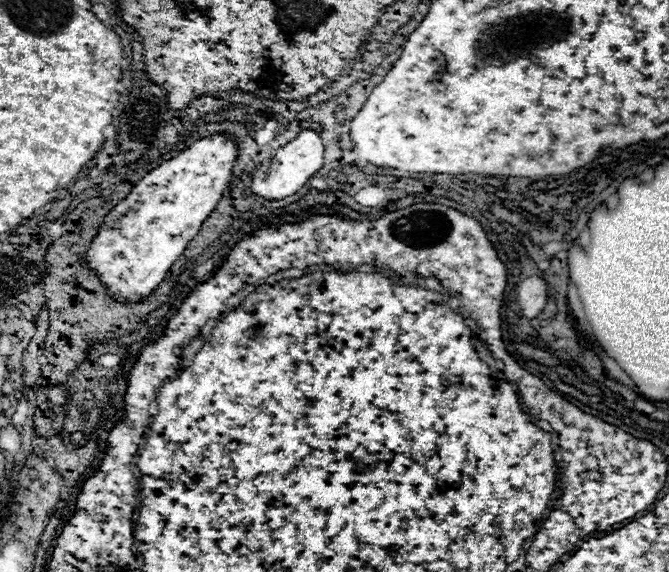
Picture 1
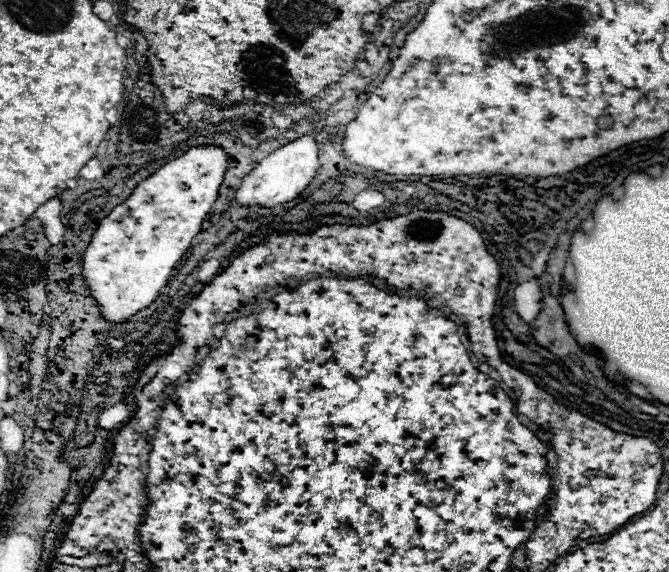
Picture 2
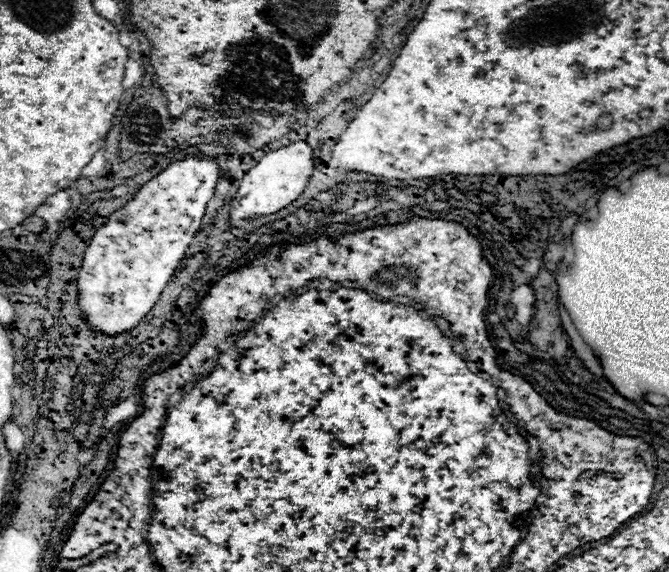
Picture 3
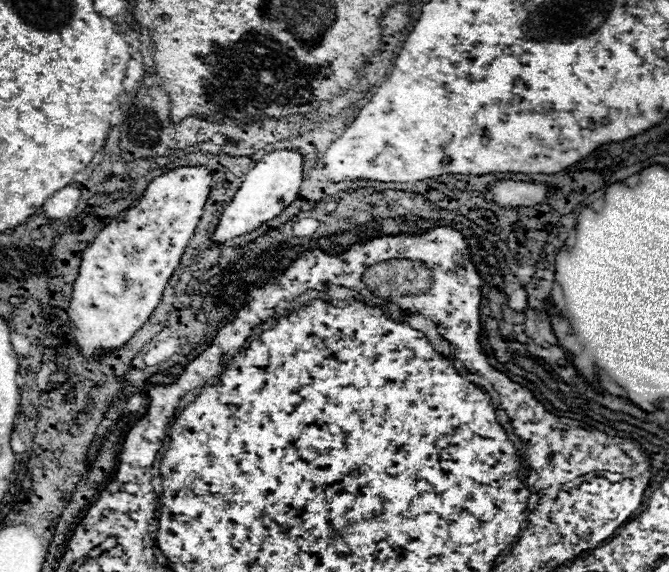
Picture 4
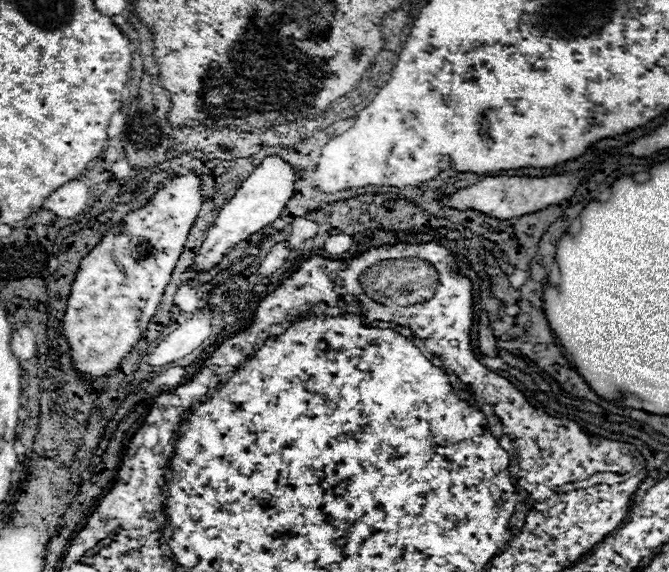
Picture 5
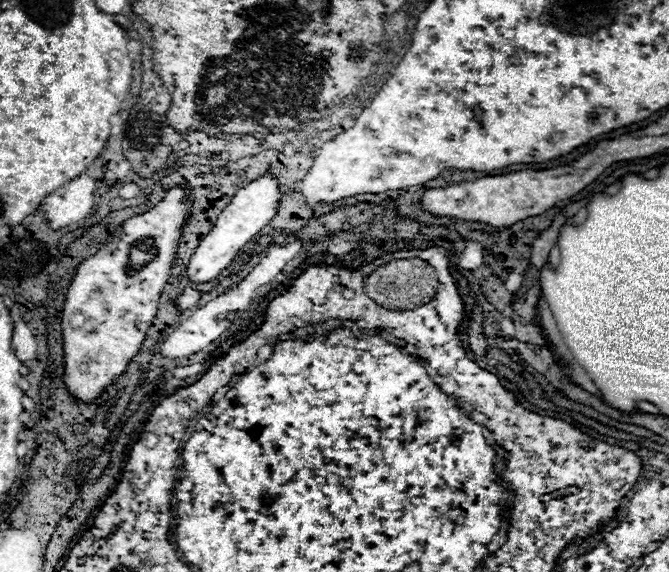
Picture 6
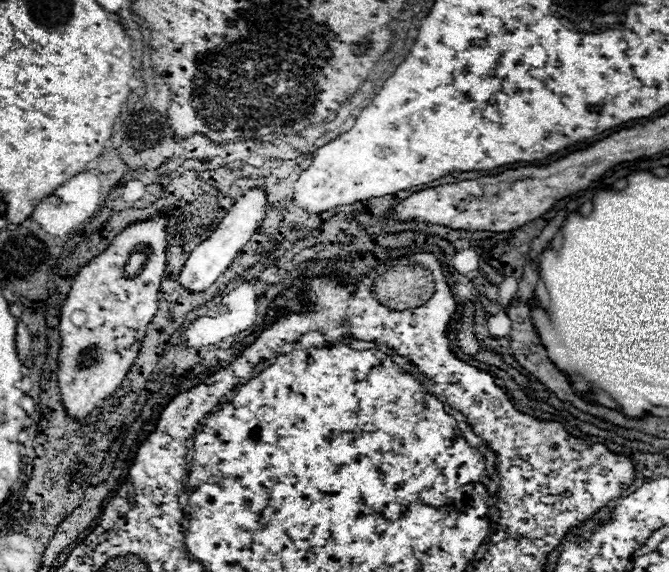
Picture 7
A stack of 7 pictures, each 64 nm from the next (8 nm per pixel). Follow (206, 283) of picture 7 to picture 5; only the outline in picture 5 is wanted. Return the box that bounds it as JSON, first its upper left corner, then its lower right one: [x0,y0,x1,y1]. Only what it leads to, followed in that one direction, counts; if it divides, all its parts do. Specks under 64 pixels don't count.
[194,156,296,272]

